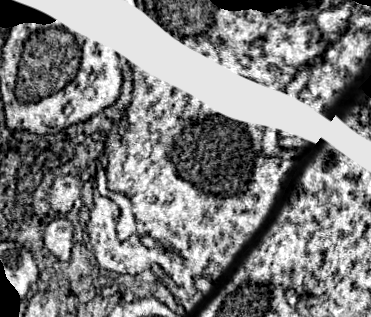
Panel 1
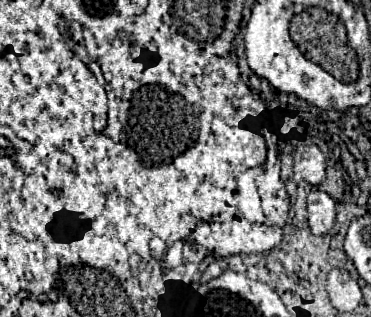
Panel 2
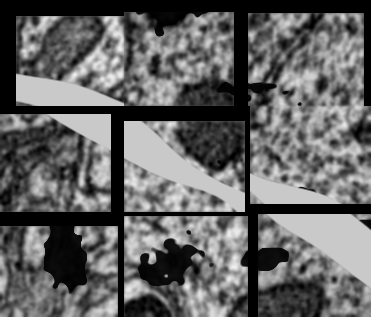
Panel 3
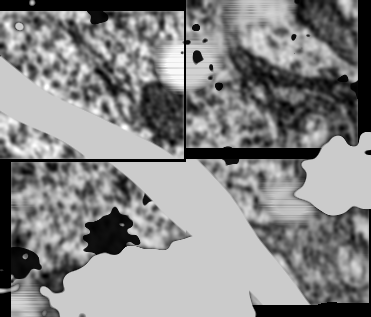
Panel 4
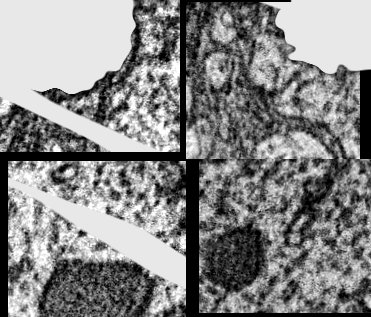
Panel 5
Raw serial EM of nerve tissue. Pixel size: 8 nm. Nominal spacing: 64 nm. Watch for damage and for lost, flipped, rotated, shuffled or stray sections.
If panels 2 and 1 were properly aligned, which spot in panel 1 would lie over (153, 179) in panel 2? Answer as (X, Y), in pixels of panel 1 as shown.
(224, 200)

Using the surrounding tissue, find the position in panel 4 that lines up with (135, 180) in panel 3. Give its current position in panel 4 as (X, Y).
(228, 125)

